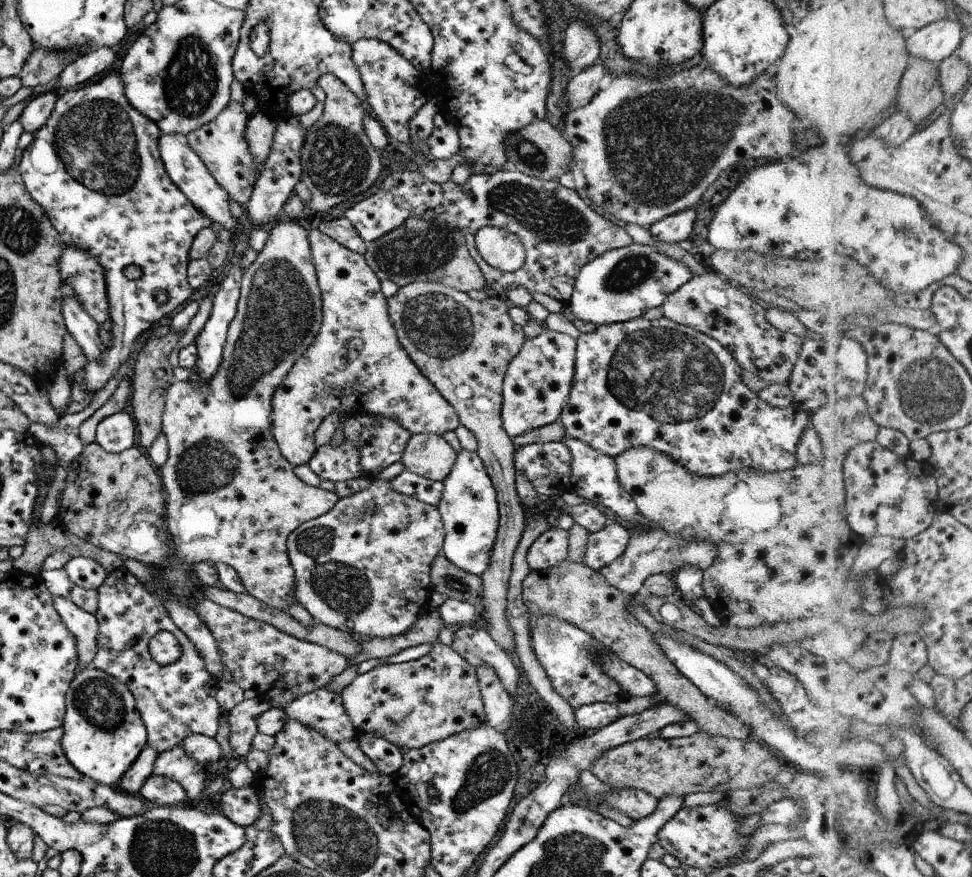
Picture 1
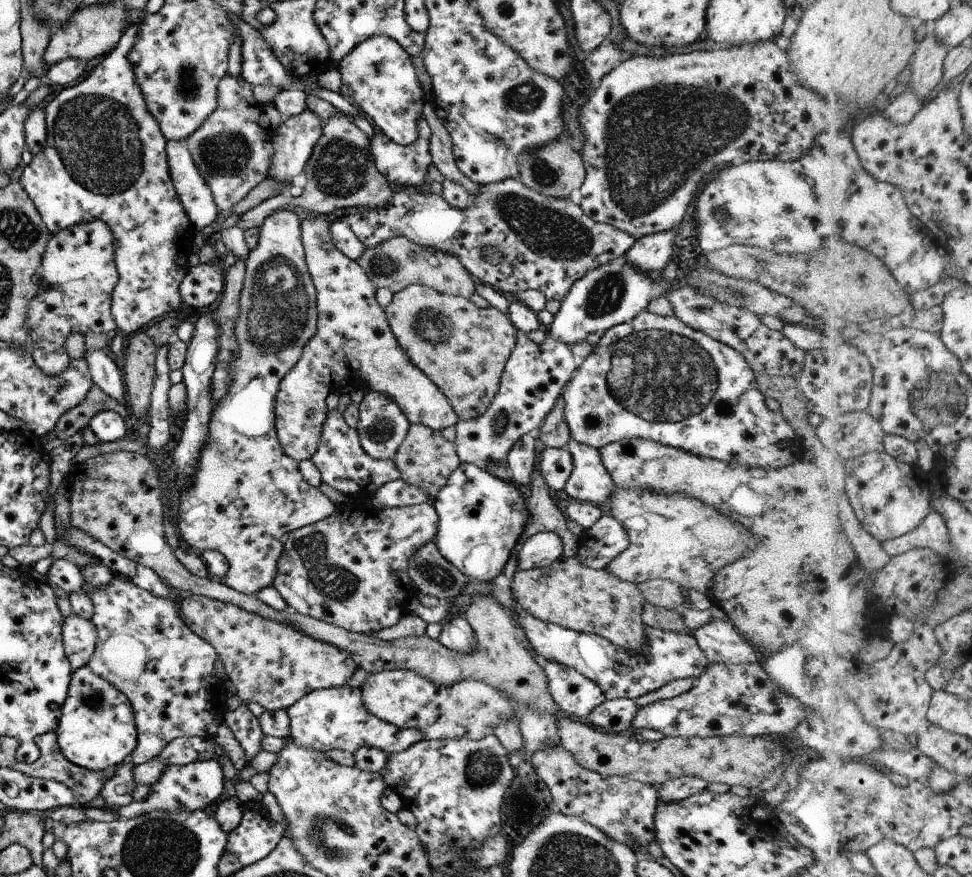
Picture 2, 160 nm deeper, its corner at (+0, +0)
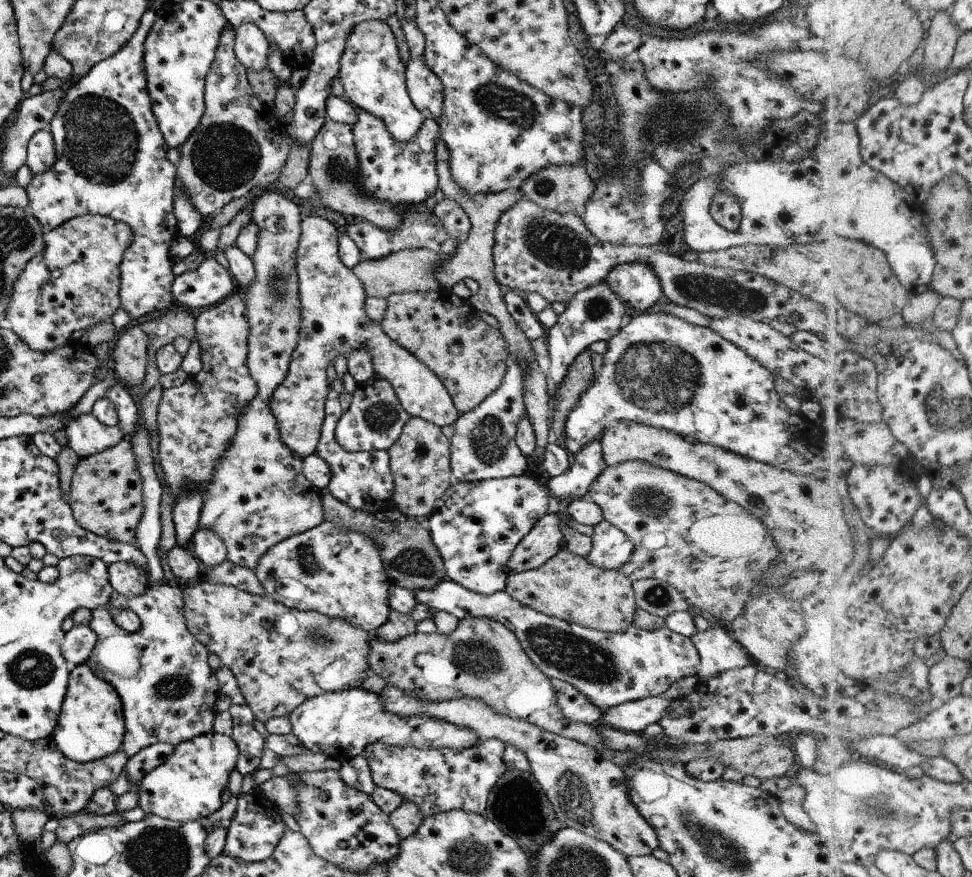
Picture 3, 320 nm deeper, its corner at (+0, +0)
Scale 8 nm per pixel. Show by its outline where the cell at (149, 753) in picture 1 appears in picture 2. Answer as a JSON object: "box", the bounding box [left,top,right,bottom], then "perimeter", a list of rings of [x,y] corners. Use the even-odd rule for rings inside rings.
{"box":[98,760,136,808],"perimeter":[[[125,760],[103,784],[98,794],[103,798],[106,807],[120,808],[133,802],[131,794],[133,794],[136,785],[133,782],[131,768],[133,768],[133,762]]]}

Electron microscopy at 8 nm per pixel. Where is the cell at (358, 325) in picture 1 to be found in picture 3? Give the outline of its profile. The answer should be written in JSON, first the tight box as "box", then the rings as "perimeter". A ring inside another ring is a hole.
{"box":[270,217,459,458],"perimeter":[[[304,217],[300,220],[300,235],[296,248],[295,270],[298,282],[298,301],[300,302],[300,319],[298,322],[297,342],[290,356],[288,369],[281,384],[273,391],[270,409],[278,424],[281,440],[291,452],[301,458],[315,452],[320,426],[324,417],[324,402],[330,395],[325,368],[337,355],[346,355],[347,351],[365,347],[370,354],[375,376],[383,377],[391,384],[401,408],[410,417],[419,417],[441,428],[454,424],[459,412],[441,384],[441,381],[422,362],[411,353],[393,342],[379,325],[373,324],[363,310],[365,296],[362,282],[353,274],[352,269],[344,267],[338,257],[338,235],[333,225],[321,217]]]}

